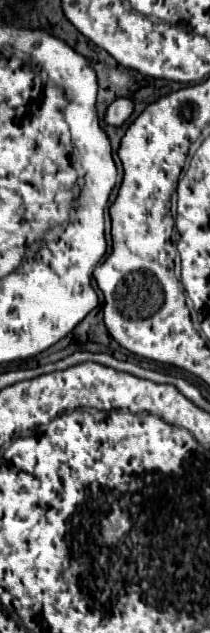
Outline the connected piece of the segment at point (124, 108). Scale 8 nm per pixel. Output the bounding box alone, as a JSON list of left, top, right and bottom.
[106,98,134,126]

